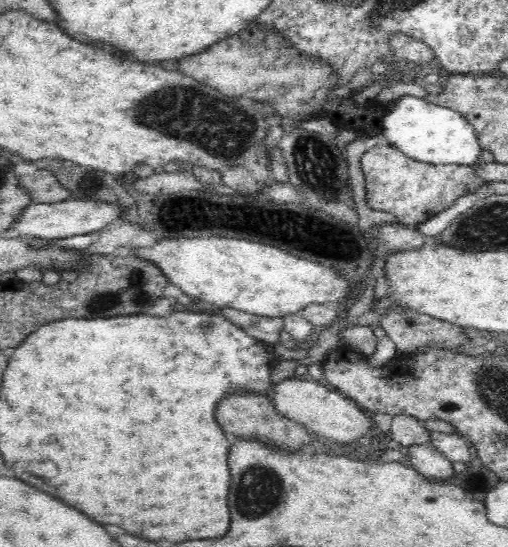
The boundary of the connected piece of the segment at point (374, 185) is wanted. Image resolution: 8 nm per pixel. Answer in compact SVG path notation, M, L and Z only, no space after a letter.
M384 144L368 149L361 157L366 178L366 203L371 209L385 211L397 221L416 226L437 213L449 209L463 195L477 193L481 187L491 185L477 174L477 166L459 164L433 165L405 155L393 145Z

